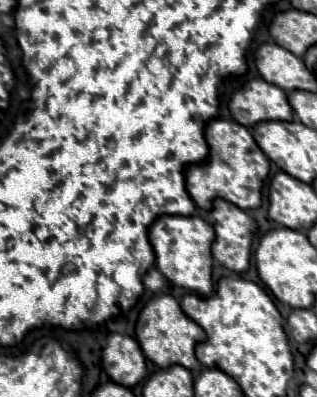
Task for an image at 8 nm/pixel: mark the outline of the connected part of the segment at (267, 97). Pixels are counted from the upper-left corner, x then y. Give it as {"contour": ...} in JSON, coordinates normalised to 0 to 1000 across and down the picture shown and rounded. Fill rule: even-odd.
{"contour":[[[823,194],[760,214],[729,254],[722,280],[741,305],[773,320],[798,320],[817,305],[918,305],[924,275],[905,259],[905,234],[874,214],[830,204]]]}

